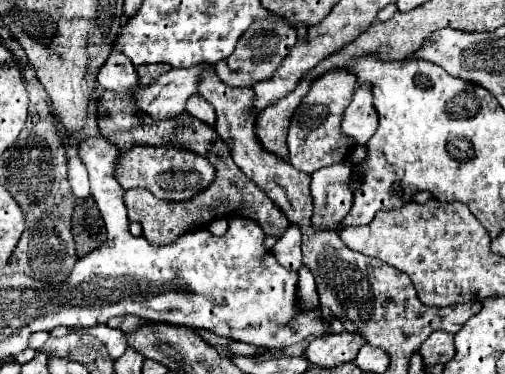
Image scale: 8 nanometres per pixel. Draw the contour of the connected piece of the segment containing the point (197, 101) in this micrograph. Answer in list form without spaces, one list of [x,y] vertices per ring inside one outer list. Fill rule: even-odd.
[[[194,94],[188,102],[186,102],[186,112],[192,114],[194,118],[206,122],[208,126],[214,126],[216,124],[216,114],[214,114],[214,108],[198,94]]]

